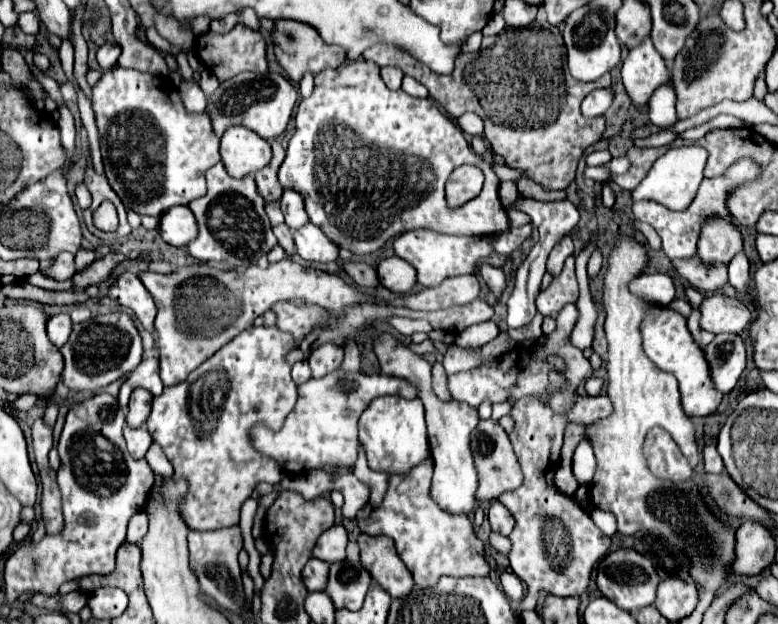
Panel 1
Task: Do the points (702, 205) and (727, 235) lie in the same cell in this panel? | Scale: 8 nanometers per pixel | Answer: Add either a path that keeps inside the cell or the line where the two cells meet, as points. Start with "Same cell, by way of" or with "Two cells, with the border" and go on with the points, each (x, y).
Two cells, with the border (696, 255), (697, 242), (700, 238), (703, 224), (709, 218), (722, 218), (725, 222), (734, 223)

